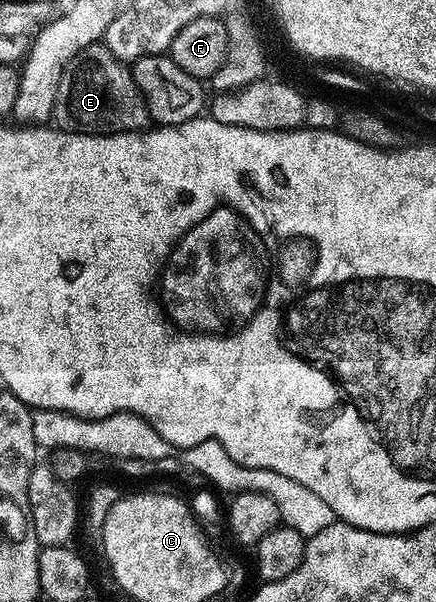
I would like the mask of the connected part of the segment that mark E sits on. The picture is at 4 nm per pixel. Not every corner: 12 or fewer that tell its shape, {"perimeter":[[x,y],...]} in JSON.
{"perimeter":[[104,44],[59,80],[52,121],[70,132],[150,125],[132,69]]}

